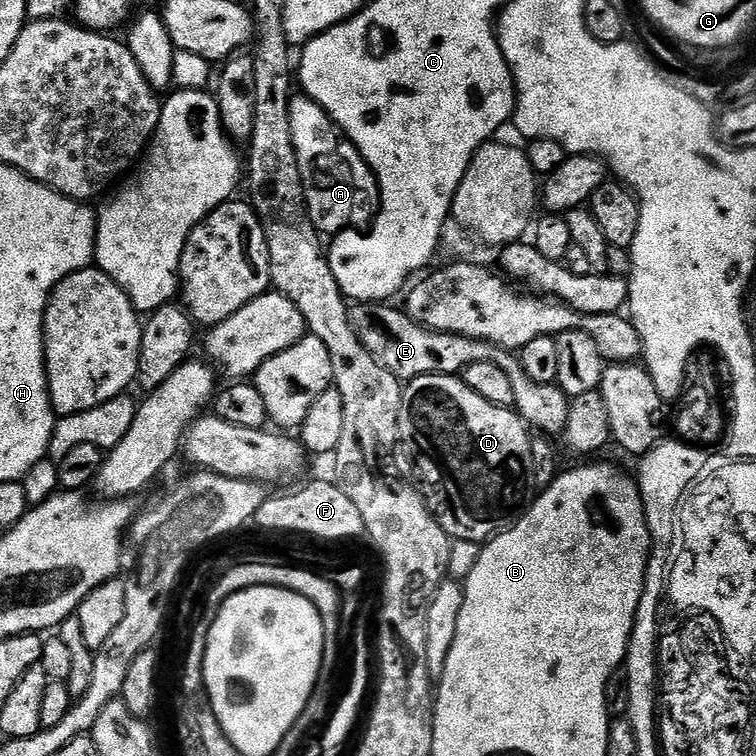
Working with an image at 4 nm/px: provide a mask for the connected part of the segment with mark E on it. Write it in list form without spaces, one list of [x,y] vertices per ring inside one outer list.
[[[356,302],[351,305],[348,317],[354,326],[354,334],[374,354],[374,358],[390,374],[402,382],[419,376],[454,376],[463,373],[474,362],[490,362],[506,370],[506,378],[514,386],[515,411],[519,412],[529,429],[549,438],[561,435],[568,418],[570,398],[556,384],[534,382],[526,370],[522,370],[519,359],[511,351],[498,348],[485,340],[466,338],[449,332],[436,332],[432,328],[423,328],[409,318],[407,311],[391,308],[388,302]]]

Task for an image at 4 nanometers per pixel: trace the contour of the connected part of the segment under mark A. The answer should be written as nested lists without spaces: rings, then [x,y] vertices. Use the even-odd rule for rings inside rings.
[[[303,94],[293,95],[290,102],[290,134],[298,154],[298,170],[302,170],[304,197],[314,226],[322,234],[343,232],[353,225],[364,226],[380,211],[380,188],[368,163],[336,123]],[[365,223],[365,224],[364,224]]]

